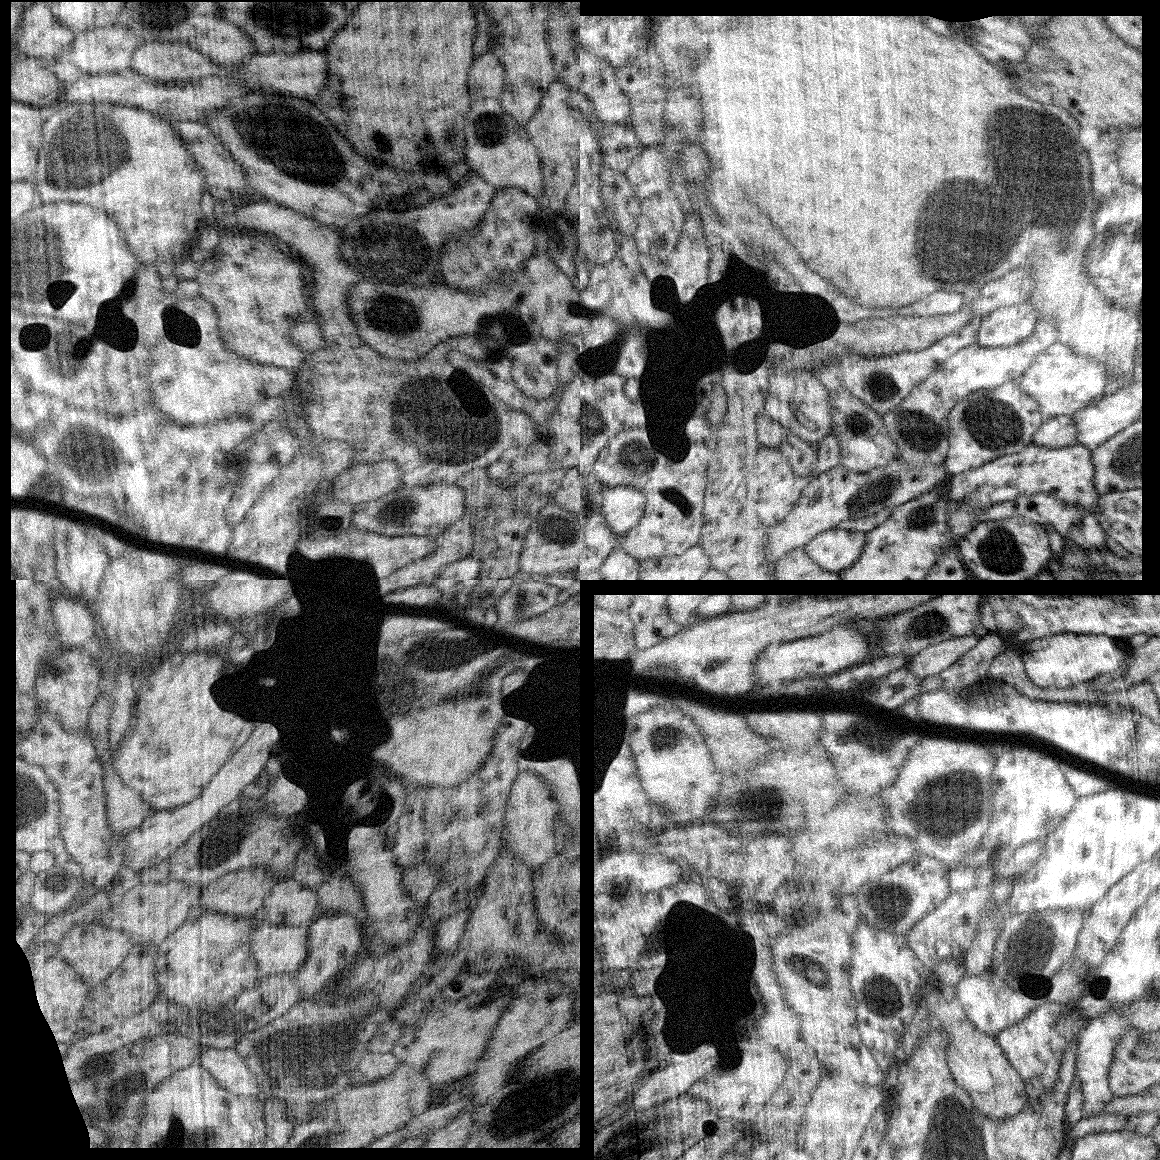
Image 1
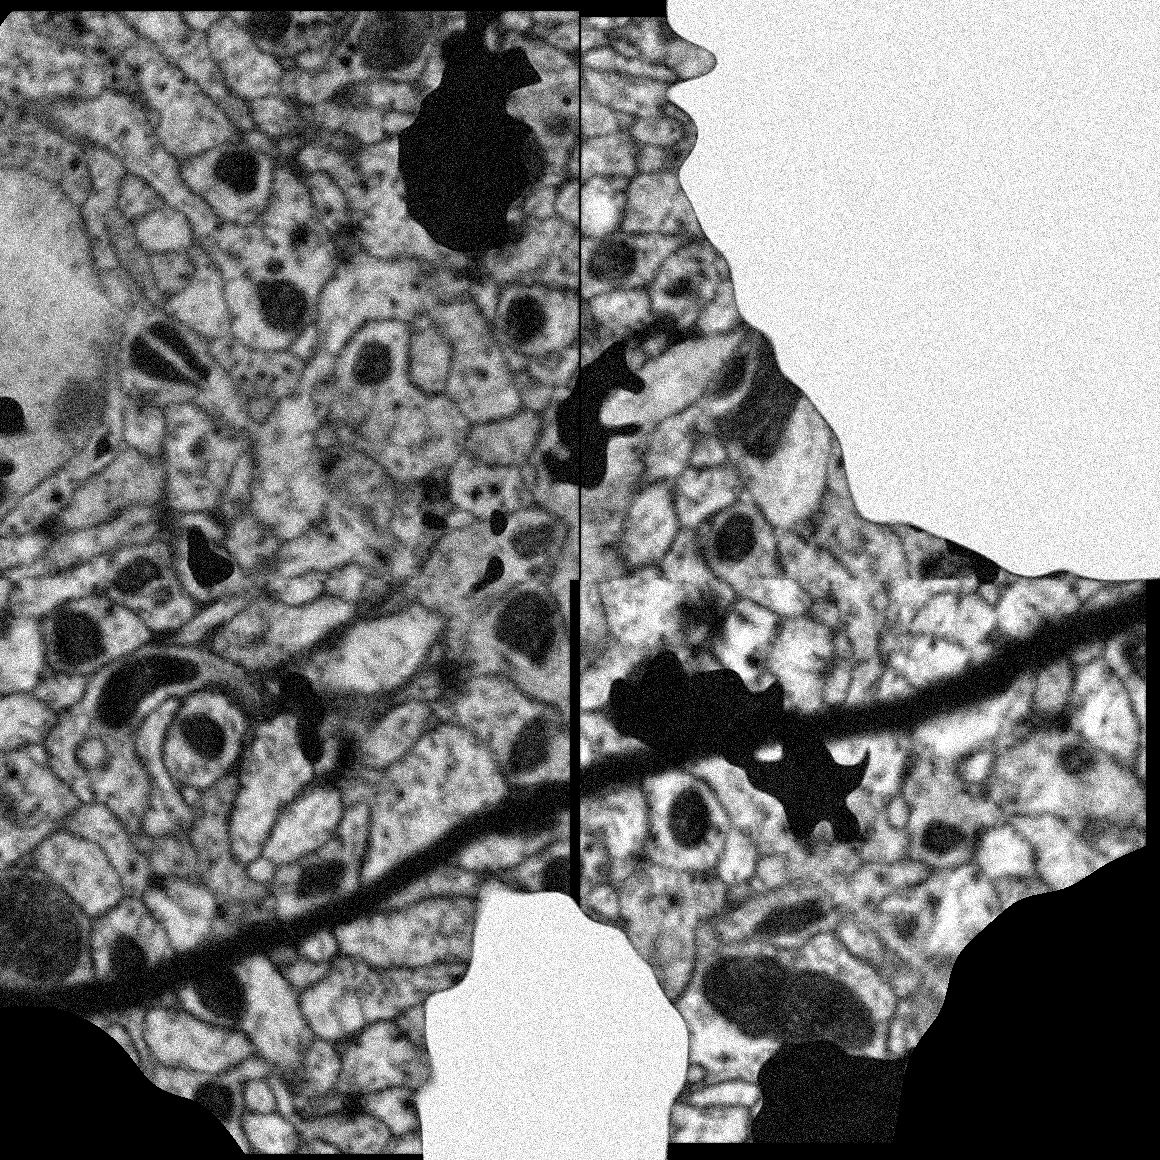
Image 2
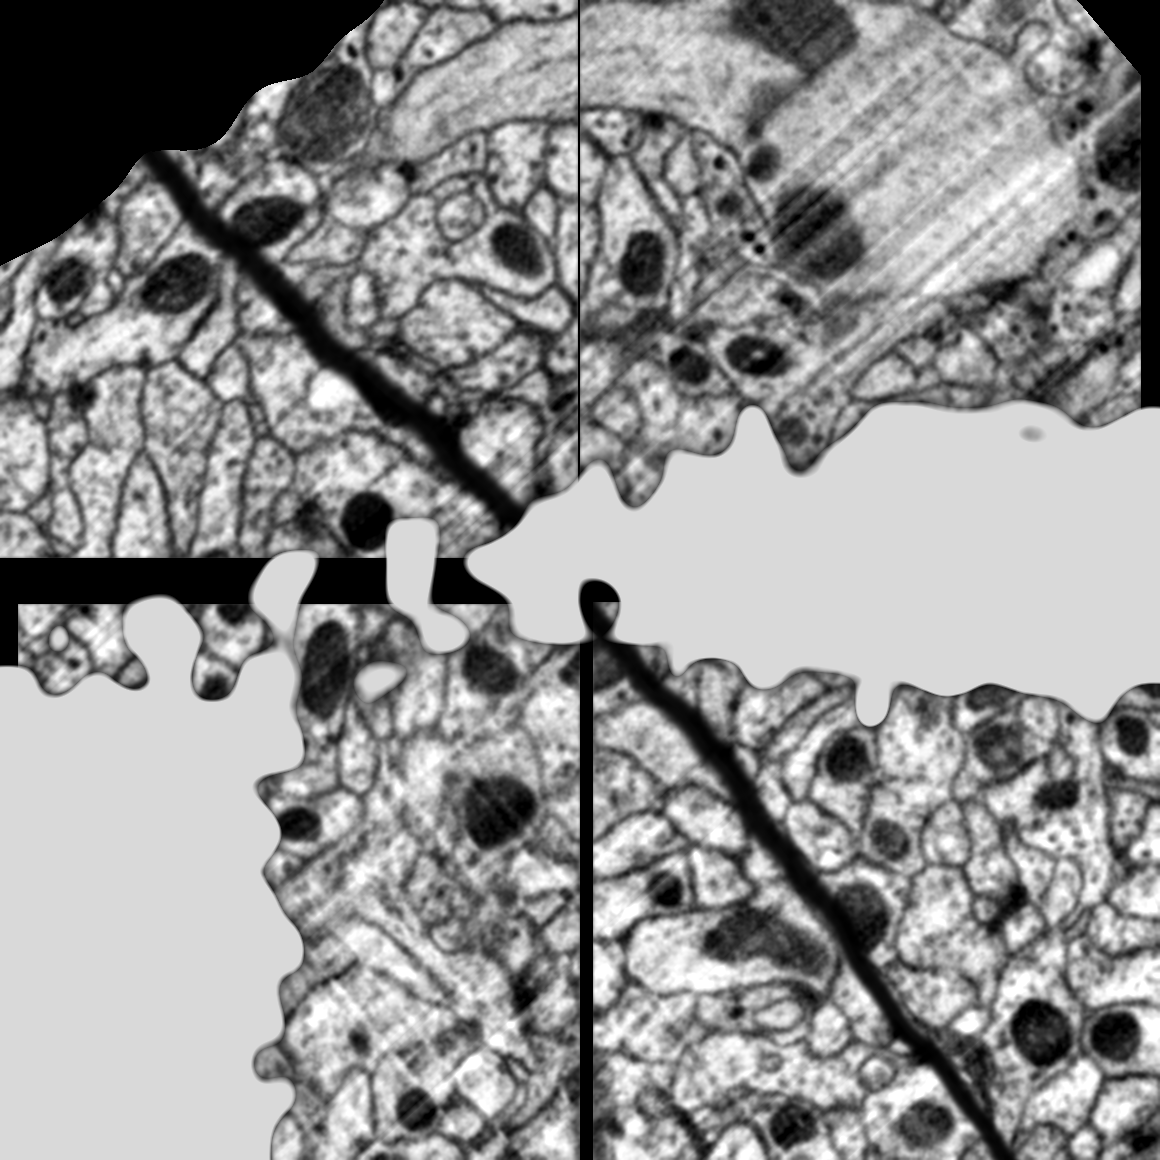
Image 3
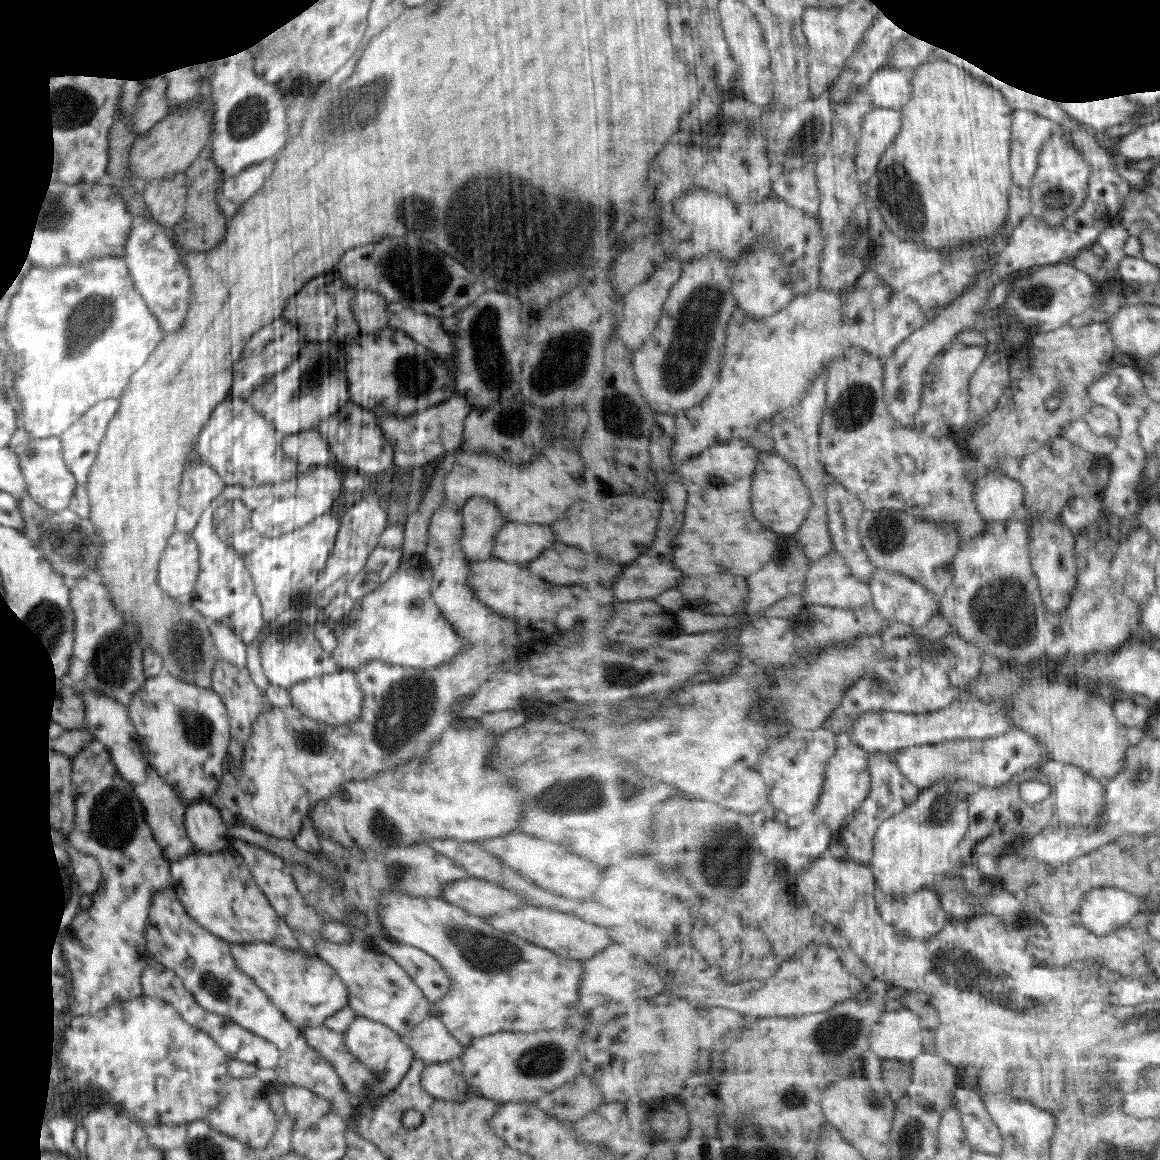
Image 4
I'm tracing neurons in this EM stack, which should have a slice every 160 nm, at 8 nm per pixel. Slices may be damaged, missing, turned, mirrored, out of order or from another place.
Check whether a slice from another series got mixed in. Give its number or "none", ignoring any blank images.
none

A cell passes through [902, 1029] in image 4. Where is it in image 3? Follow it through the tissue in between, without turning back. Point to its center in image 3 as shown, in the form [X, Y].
[483, 1082]

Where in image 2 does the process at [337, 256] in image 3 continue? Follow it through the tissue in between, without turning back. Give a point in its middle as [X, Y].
[133, 870]

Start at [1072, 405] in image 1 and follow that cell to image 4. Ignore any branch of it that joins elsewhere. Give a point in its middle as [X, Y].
[309, 390]

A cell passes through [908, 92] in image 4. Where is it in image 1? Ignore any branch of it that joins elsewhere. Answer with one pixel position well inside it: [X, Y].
[485, 77]

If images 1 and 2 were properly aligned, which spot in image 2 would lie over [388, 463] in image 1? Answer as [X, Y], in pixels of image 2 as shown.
[571, 137]

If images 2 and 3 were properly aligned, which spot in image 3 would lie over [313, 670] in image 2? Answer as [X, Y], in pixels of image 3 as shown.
[510, 450]

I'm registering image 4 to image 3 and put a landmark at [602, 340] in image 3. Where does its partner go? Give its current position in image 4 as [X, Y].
[432, 462]

